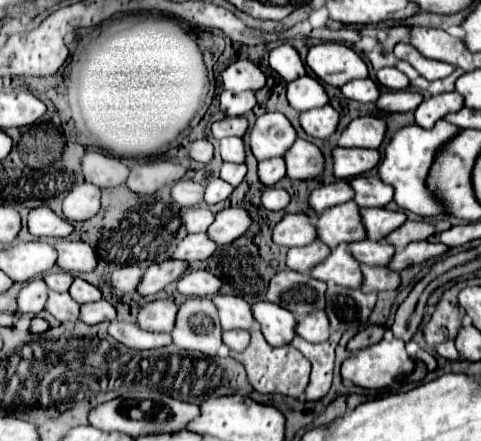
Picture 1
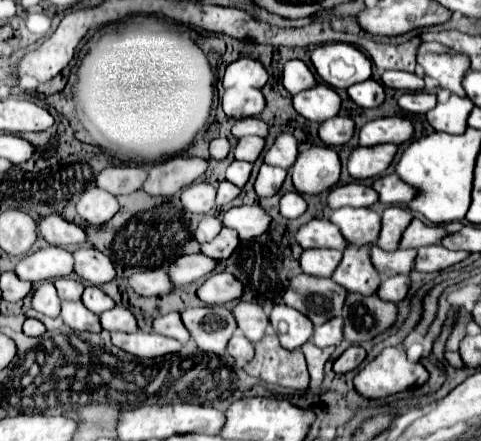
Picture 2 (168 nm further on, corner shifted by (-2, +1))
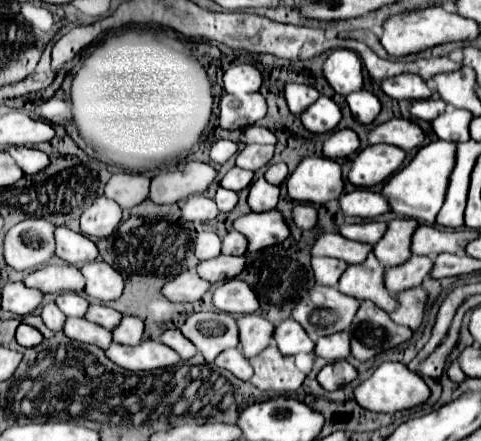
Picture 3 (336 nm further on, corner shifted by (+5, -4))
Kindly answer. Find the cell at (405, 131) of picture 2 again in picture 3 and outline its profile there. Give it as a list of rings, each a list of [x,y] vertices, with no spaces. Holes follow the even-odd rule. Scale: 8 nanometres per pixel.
[[[393,118],[389,122],[379,124],[377,128],[373,128],[369,132],[369,144],[393,144],[403,148],[405,152],[421,146],[425,140],[425,134],[421,130],[421,126],[413,120],[405,120],[405,118]]]

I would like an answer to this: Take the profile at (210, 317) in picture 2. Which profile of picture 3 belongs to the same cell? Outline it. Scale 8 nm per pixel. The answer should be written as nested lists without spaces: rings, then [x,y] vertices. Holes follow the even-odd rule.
[[[197,312],[181,326],[185,338],[189,338],[203,358],[211,364],[223,350],[239,344],[237,322],[227,312]]]

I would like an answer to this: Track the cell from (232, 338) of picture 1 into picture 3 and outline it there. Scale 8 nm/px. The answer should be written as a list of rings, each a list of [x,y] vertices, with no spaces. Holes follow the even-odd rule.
[[[231,348],[231,350],[221,352],[221,354],[217,356],[215,364],[217,364],[219,368],[229,370],[231,374],[235,374],[239,380],[245,380],[245,382],[253,376],[253,368],[251,368],[249,360],[247,360],[237,348]]]

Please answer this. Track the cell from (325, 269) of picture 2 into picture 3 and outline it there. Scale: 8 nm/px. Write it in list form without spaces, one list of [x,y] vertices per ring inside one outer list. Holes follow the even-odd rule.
[[[313,258],[311,260],[315,280],[323,286],[337,286],[341,272],[345,272],[345,262],[337,258]]]

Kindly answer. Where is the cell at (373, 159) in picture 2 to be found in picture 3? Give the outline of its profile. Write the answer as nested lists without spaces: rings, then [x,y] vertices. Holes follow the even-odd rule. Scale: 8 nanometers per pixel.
[[[375,144],[361,150],[349,172],[349,180],[359,188],[369,188],[387,180],[405,160],[405,152],[391,144]]]

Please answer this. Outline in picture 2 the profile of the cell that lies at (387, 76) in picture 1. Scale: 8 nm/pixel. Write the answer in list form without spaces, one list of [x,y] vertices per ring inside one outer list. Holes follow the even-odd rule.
[[[384,71],[382,83],[386,87],[400,89],[400,91],[418,91],[418,89],[424,89],[424,81],[418,75],[404,73],[404,71]]]

